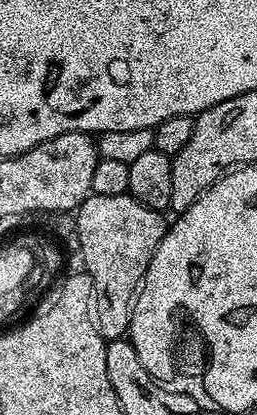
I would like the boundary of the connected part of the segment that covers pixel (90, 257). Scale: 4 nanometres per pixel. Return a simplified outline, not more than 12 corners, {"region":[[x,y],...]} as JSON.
{"region":[[132,195],[75,212],[97,328],[126,338],[133,300],[167,230]]}

